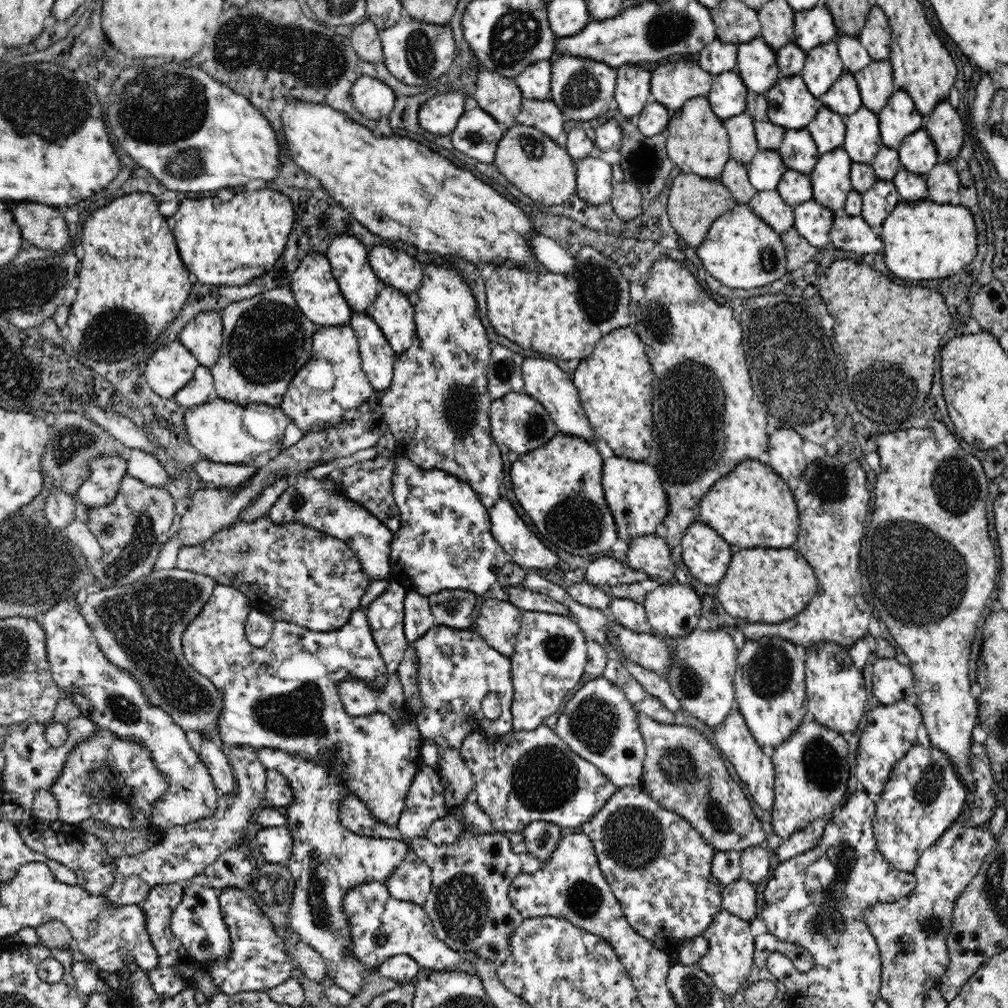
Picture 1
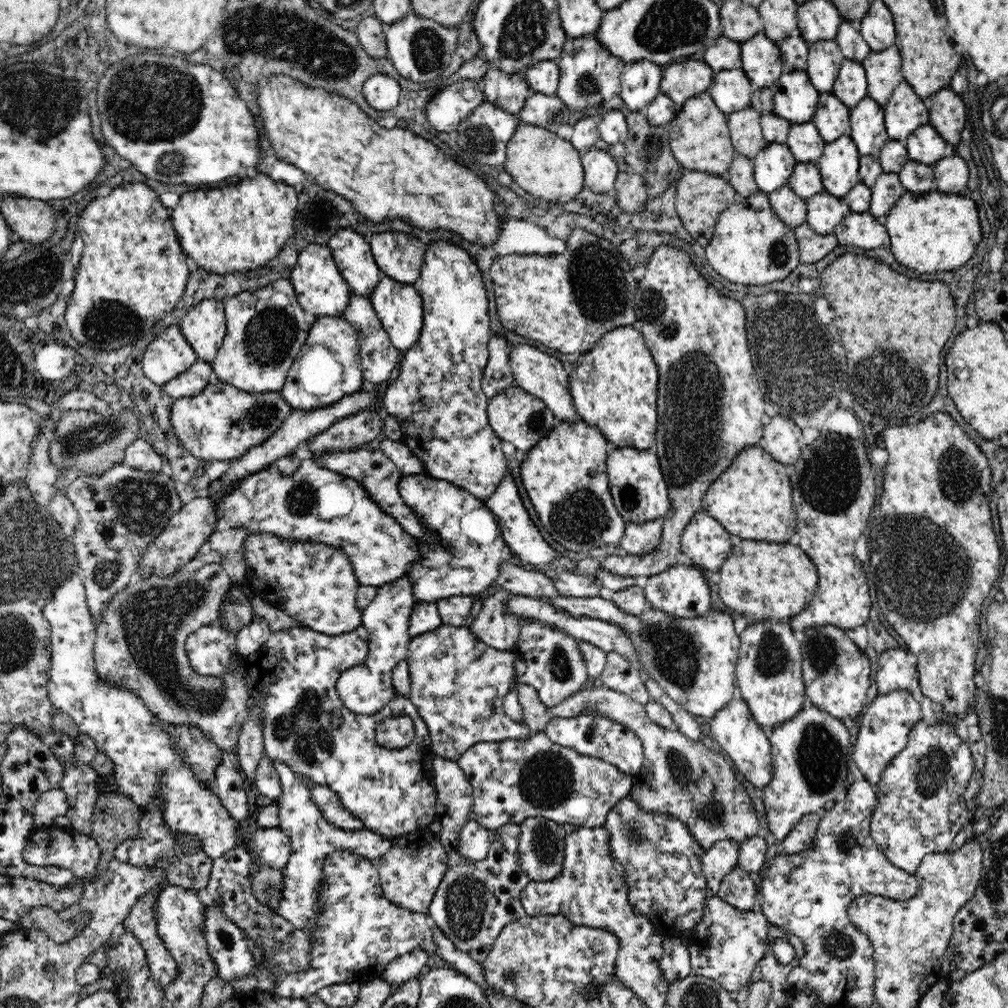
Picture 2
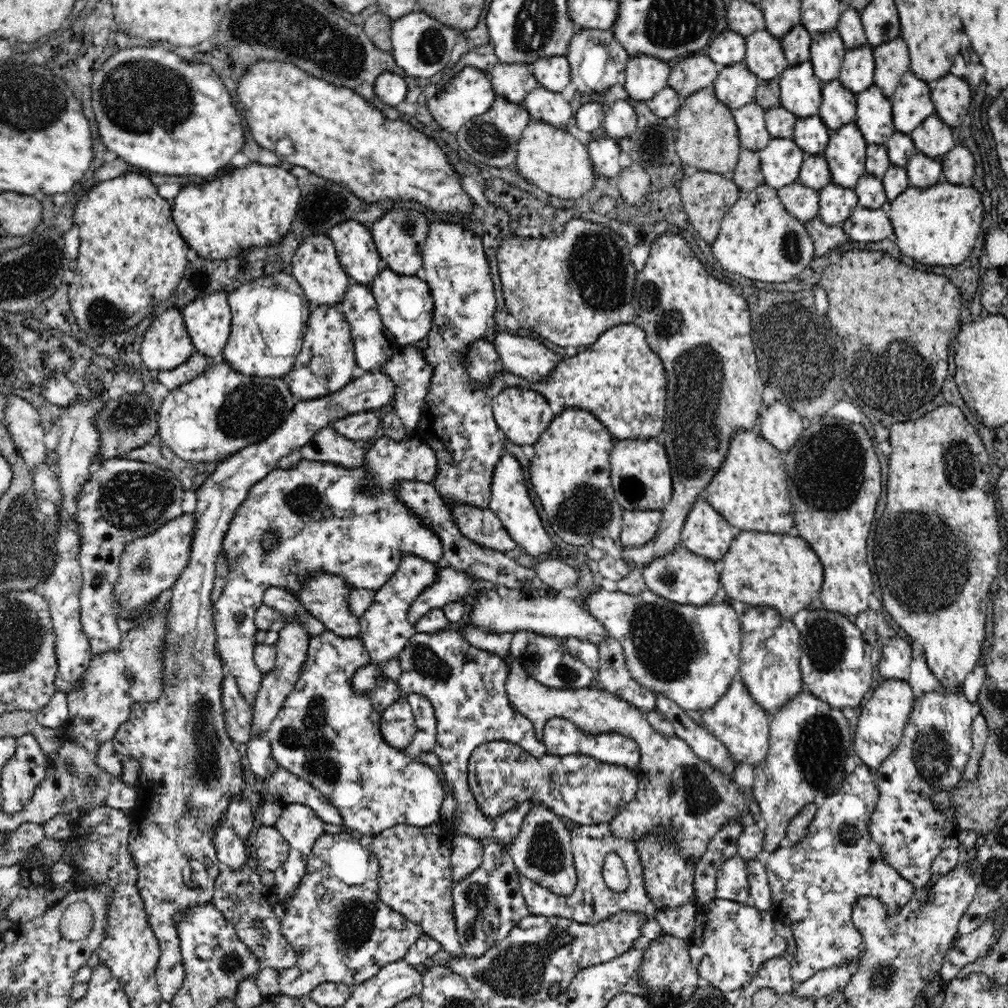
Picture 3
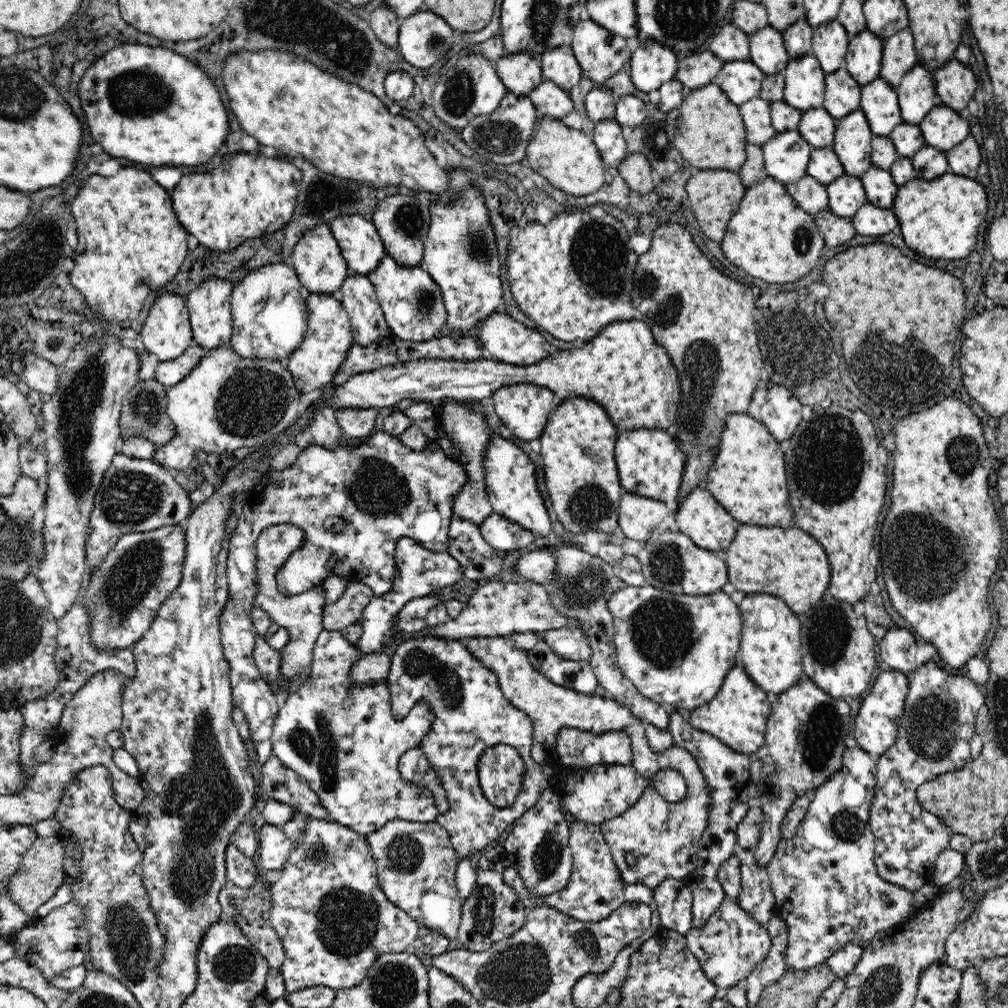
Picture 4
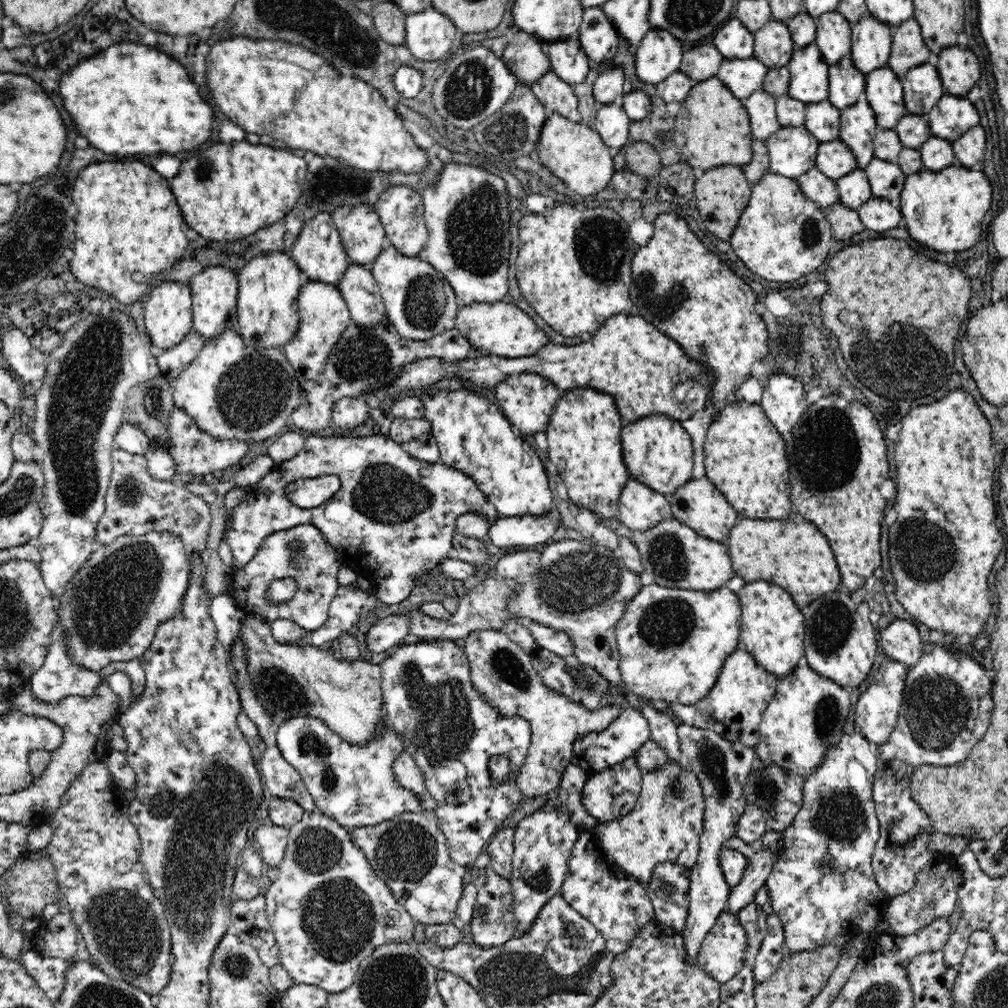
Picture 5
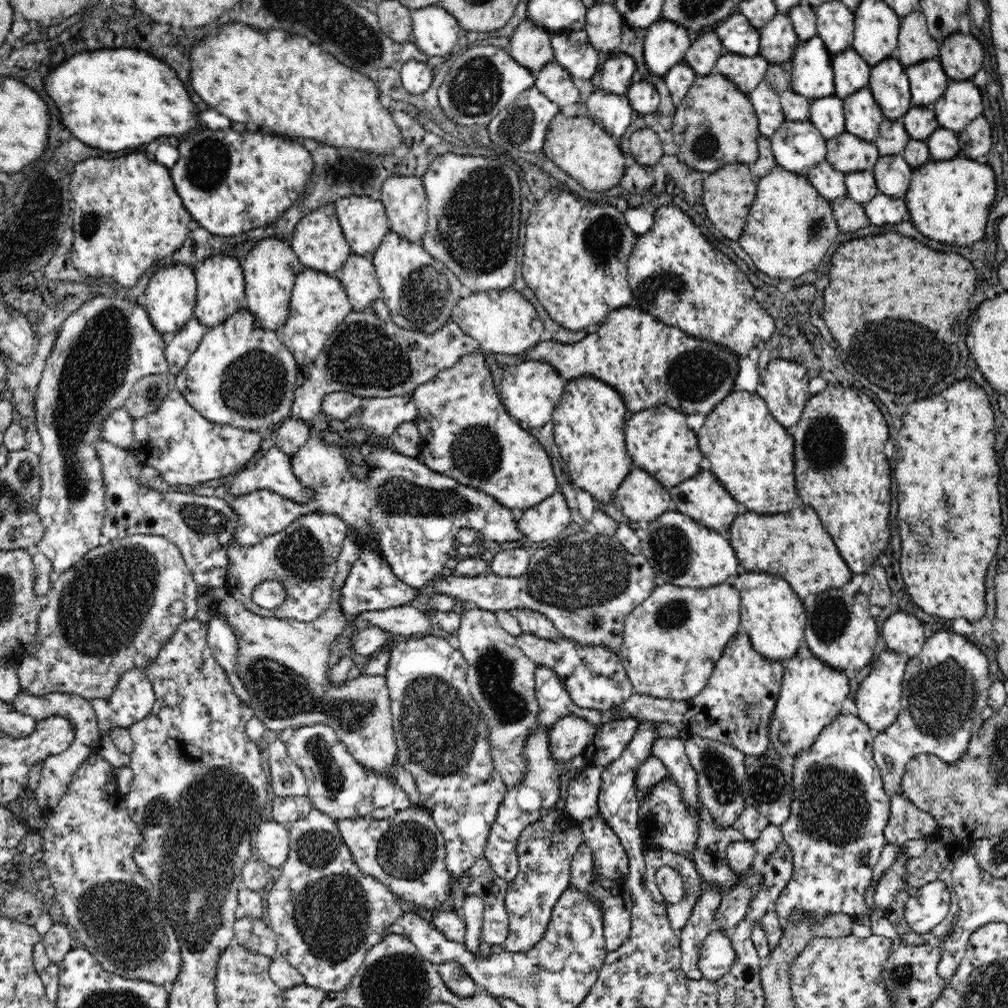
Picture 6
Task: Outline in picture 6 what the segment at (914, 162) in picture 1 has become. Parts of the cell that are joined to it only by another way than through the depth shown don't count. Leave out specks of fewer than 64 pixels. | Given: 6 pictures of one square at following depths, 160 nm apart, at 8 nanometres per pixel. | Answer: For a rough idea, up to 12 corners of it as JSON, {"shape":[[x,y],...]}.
{"shape":[[972,80],[950,82],[932,110],[957,134],[983,114]]}

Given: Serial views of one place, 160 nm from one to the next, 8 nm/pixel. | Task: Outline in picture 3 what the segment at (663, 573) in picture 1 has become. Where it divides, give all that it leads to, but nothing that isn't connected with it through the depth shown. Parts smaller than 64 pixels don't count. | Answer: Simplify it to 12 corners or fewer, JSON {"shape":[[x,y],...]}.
{"shape":[[658,510],[623,511],[618,544],[645,545],[656,536]]}

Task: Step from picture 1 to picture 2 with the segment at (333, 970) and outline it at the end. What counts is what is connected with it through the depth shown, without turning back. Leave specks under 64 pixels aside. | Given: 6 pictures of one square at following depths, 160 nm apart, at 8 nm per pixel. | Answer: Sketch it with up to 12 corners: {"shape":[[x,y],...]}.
{"shape":[[272,760],[279,827],[291,843],[277,914],[315,931],[325,860],[374,862],[398,838],[345,830],[314,804],[308,778]]}

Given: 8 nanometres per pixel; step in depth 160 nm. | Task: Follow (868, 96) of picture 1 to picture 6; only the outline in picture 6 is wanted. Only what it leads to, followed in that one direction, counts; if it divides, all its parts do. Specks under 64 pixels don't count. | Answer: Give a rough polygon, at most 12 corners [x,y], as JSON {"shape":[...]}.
{"shape":[[921,10],[901,18],[894,56],[904,70],[938,58]]}

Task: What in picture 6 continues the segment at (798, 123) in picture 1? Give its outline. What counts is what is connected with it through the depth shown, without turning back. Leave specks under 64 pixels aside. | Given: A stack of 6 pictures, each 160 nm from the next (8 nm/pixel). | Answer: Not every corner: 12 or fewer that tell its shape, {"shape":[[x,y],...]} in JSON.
{"shape":[[818,35],[790,60],[790,88],[833,95],[832,57]]}

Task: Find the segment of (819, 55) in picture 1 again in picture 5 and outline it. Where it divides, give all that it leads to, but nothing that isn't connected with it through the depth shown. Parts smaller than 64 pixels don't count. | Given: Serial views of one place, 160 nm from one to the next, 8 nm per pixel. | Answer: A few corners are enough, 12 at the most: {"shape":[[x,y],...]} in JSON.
{"shape":[[838,11],[816,21],[814,44],[828,66],[851,54],[851,24]]}

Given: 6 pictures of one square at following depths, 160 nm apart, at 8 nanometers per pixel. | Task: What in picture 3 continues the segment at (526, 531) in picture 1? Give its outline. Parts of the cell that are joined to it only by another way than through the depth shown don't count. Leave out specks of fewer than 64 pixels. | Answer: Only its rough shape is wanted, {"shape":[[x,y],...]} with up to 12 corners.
{"shape":[[504,453],[489,509],[510,538],[536,557],[552,541],[532,505],[522,467]]}

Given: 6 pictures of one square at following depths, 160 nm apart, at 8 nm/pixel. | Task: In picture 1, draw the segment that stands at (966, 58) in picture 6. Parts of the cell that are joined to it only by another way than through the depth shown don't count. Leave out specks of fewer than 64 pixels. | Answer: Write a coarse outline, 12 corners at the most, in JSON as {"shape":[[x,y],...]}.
{"shape":[[948,101],[929,114],[938,156],[952,163],[964,144],[960,114]]}

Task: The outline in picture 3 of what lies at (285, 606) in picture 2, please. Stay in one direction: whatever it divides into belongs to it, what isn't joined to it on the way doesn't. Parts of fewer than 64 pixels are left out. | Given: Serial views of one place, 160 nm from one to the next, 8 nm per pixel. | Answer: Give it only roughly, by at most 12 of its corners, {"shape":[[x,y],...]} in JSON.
{"shape":[[310,570],[288,593],[326,631],[359,636],[353,586],[340,574]]}

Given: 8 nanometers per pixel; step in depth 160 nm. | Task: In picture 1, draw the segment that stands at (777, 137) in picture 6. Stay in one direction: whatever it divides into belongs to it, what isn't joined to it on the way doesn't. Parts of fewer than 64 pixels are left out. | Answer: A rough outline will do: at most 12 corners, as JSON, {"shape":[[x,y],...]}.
{"shape":[[759,149],[746,165],[757,191],[776,189],[787,171],[780,153]]}

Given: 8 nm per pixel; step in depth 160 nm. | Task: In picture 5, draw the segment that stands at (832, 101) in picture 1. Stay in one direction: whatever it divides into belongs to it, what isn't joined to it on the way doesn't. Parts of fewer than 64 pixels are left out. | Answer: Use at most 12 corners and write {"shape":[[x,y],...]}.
{"shape":[[866,13],[851,25],[851,61],[886,67],[893,28]]}

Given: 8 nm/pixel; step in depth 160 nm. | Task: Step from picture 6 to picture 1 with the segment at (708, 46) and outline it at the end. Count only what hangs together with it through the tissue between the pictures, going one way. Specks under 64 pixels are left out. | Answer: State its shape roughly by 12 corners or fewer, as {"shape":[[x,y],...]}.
{"shape":[[689,60],[658,62],[649,101],[677,112],[713,76]]}

